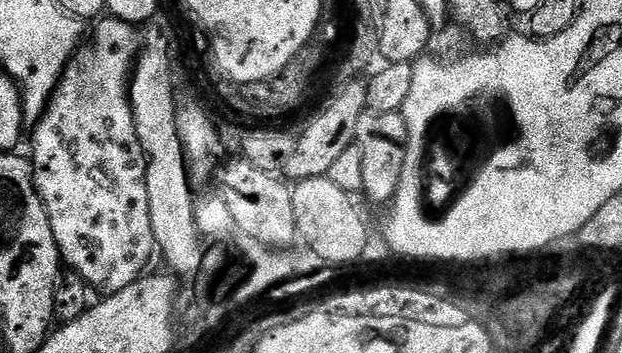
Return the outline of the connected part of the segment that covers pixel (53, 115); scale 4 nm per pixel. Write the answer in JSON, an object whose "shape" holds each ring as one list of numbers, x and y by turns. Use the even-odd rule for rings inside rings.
{"shape":[[101,18,92,25,93,37,86,39,84,43,74,52,69,60,69,65,65,67,65,73,61,75,61,80,57,84,53,96,49,99,49,104,45,108,44,114,40,120,36,121,33,132,33,156,31,163,33,165,33,185,47,210,47,218,51,222,51,234,55,234,57,248,61,252,62,261,72,271,80,274,92,288,97,289,102,294,112,294,131,286,136,280,141,279,145,268,152,258,153,252,158,251,155,242,155,234,151,226,151,210,147,202,147,178,145,177,145,151,137,137,137,127,133,117,133,107,129,101,129,81,133,79,133,69,137,63,139,55,139,32,136,27,122,20,112,18]]}

